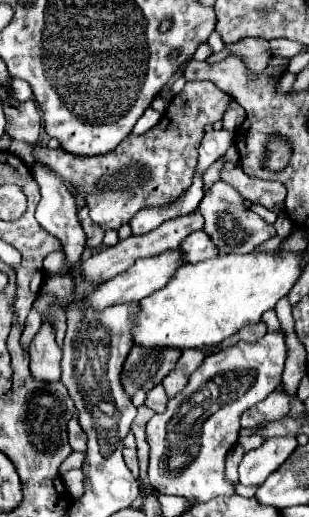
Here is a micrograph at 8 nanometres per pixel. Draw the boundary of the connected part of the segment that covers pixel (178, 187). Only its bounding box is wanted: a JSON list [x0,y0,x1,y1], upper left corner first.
[40,81,230,229]

